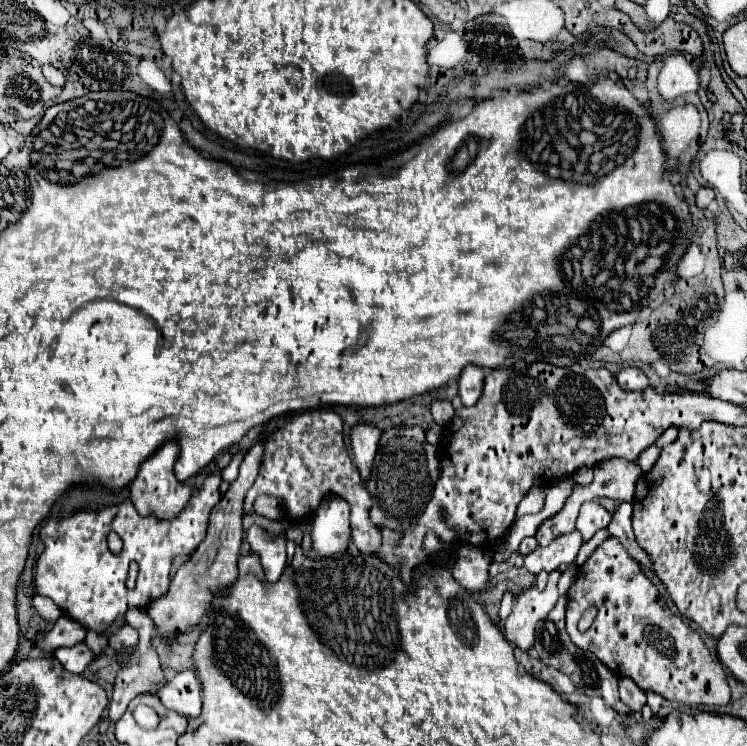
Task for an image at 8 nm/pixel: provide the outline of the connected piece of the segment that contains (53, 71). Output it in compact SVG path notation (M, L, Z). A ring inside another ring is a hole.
M43 66L41 70L43 70L45 80L47 80L51 86L63 86L65 76L63 76L61 70L57 70L57 68L53 68L53 66Z

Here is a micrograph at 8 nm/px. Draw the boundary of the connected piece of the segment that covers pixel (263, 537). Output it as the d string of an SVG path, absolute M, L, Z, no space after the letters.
M249 526L245 534L251 552L259 556L267 580L275 582L285 568L285 534L269 538L261 526Z

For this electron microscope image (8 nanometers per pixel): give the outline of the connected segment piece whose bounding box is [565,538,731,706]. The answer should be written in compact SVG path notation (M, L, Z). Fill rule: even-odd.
M607 538L595 548L583 566L577 568L575 582L567 592L567 634L573 644L593 652L611 672L619 678L631 678L643 692L657 692L665 700L673 700L685 706L725 706L731 702L731 688L727 684L725 668L711 656L709 648L701 640L699 632L689 628L681 616L673 614L657 590L657 586L641 572L641 566L627 554L617 538ZM589 606L597 606L599 614L587 632L577 630L581 612Z

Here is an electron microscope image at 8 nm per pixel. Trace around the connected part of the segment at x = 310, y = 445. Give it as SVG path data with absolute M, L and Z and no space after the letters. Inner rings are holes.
M319 408L301 414L293 414L287 418L287 424L277 428L275 432L263 434L263 460L259 476L253 488L247 494L247 500L253 500L255 494L267 494L281 500L287 516L293 524L299 524L309 514L313 514L319 502L327 494L335 494L349 502L351 506L351 528L353 528L353 542L363 554L377 554L381 548L381 526L369 520L371 510L371 496L361 484L361 476L355 472L355 466L349 458L349 452L343 442L343 418L335 410ZM313 424L327 424L327 444L325 438L317 438L317 432L311 432L309 426Z

